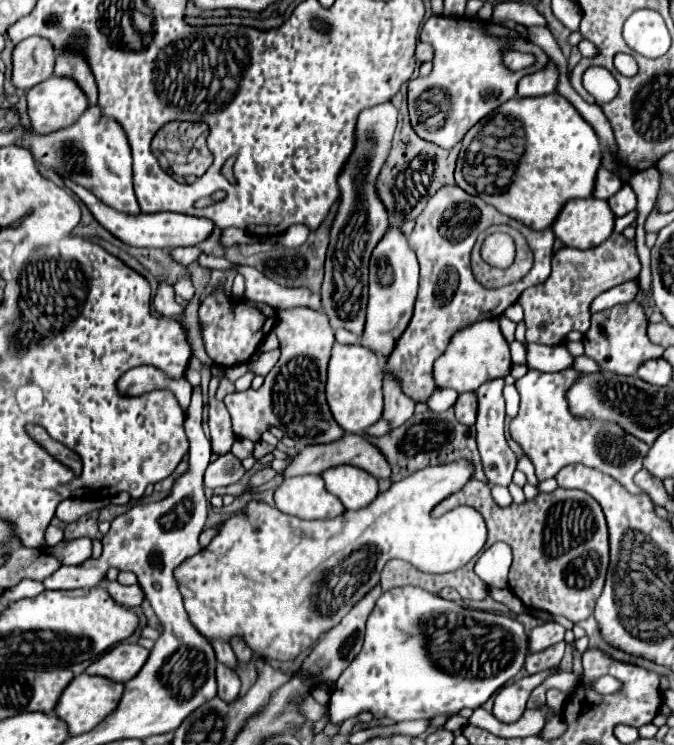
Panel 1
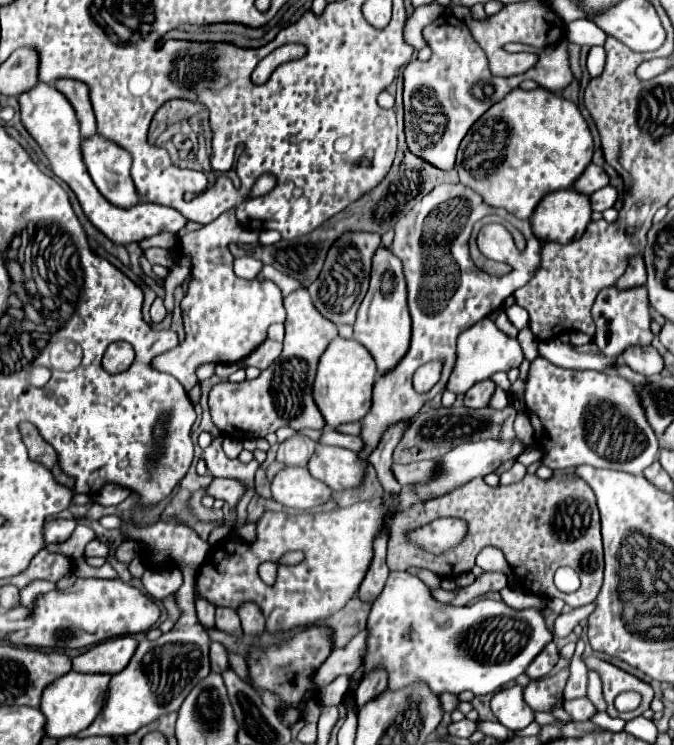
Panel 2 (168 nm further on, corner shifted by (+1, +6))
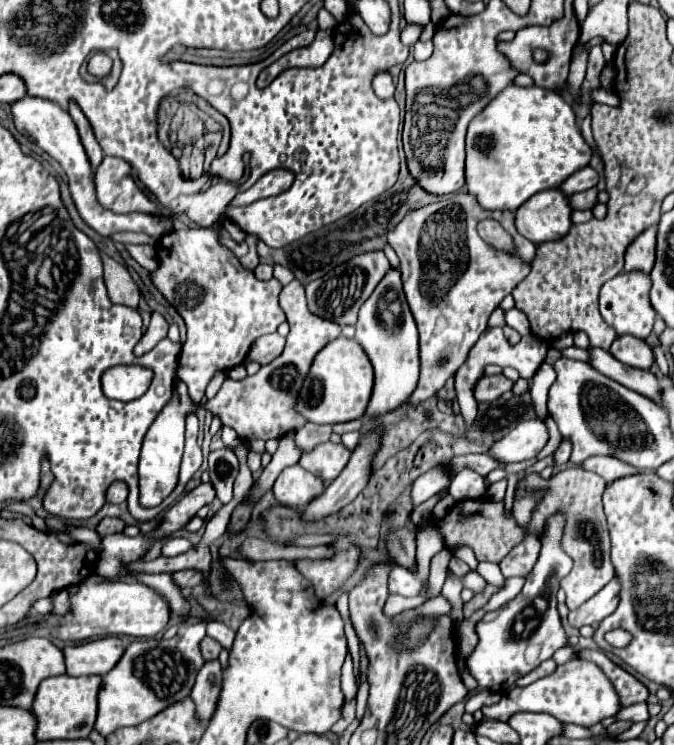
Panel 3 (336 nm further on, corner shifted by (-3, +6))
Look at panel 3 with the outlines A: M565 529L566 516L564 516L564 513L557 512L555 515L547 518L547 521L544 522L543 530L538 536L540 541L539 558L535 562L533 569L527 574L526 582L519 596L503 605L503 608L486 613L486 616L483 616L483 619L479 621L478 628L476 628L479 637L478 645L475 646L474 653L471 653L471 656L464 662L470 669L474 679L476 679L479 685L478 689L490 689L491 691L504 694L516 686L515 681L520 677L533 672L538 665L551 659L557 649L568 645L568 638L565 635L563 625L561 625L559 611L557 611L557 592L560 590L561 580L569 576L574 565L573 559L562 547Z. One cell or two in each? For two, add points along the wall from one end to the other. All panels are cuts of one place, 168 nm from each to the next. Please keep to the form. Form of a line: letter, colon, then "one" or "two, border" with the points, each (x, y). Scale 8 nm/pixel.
A: one

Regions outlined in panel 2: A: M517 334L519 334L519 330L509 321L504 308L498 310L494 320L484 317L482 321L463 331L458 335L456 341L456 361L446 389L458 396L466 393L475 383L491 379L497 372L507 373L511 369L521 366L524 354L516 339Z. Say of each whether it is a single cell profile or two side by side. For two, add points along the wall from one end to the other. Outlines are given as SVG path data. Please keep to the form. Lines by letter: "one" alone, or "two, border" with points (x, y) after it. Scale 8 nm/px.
A: two, border (494, 319), (494, 322), (501, 330), (515, 337)

